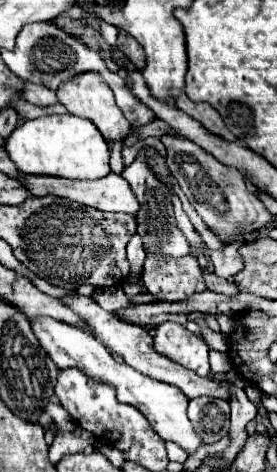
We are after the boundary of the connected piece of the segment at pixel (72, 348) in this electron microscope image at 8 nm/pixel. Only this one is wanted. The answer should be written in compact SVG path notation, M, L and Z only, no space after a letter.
M37 318L31 324L31 328L33 328L35 336L39 338L41 346L51 356L51 360L57 364L57 368L73 366L73 368L79 368L83 374L87 374L93 380L115 386L119 402L127 402L127 404L135 406L137 410L141 410L149 418L153 430L163 440L179 444L187 454L193 454L203 444L187 418L187 396L181 390L177 390L175 386L169 386L165 382L153 380L149 376L143 376L137 370L133 370L129 364L121 364L121 362L113 360L113 356L107 352L107 348L95 336L91 336L75 326L55 322L53 318Z

